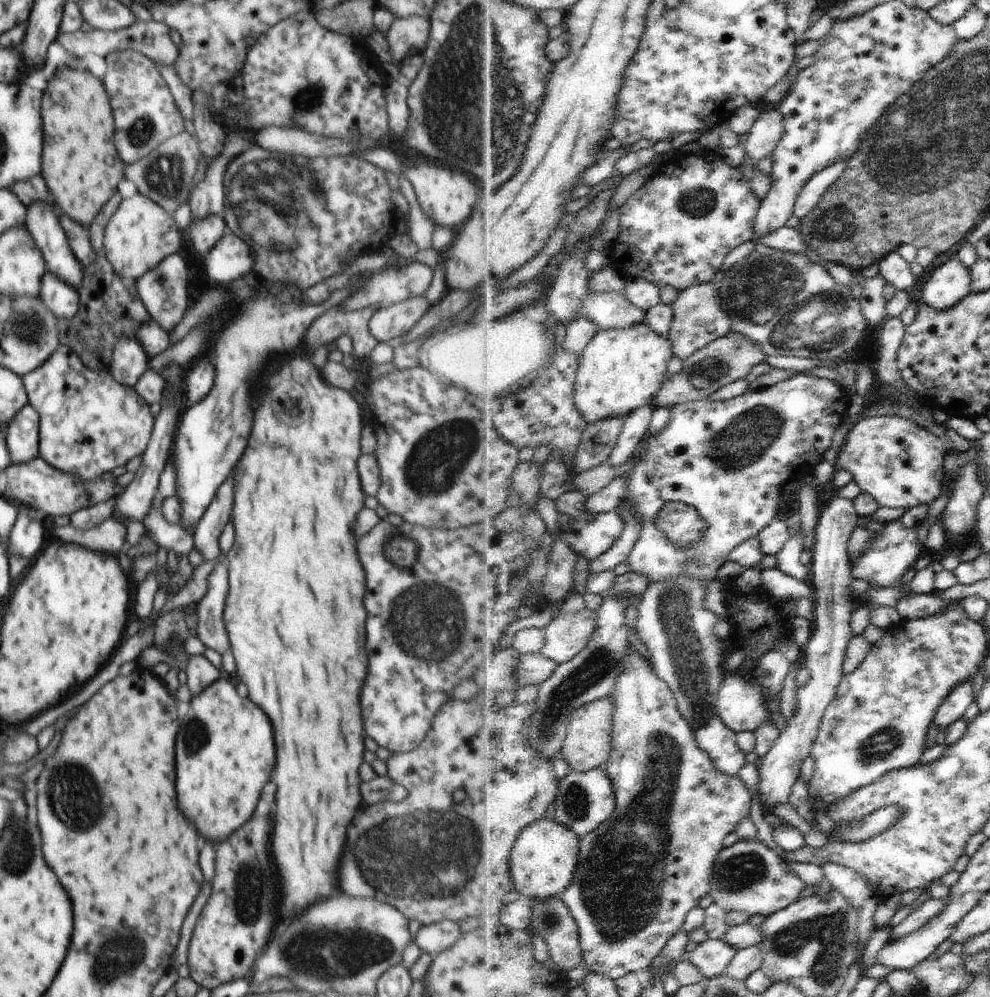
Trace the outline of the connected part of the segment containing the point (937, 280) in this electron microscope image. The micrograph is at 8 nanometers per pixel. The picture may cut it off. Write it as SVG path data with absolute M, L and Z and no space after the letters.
M950 258L932 272L923 290L922 303L937 310L950 309L971 293L971 285L969 270L964 269L957 259Z

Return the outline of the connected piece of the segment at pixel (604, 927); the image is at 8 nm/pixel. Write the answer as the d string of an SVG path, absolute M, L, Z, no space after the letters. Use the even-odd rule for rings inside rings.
M638 639L639 647L631 647L629 654L623 659L624 674L619 679L617 688L612 694L615 713L615 734L613 735L614 751L610 761L605 765L610 777L617 788L618 805L616 813L610 816L600 829L593 831L589 836L581 840L581 863L578 876L573 886L562 896L571 914L578 922L583 952L586 958L584 966L590 972L607 975L612 979L620 979L631 973L644 975L653 966L655 959L662 954L673 940L674 936L686 925L689 915L700 906L702 898L711 895L713 890L714 866L725 850L726 838L737 831L738 826L746 821L752 810L752 792L739 776L730 777L724 775L714 763L712 756L704 748L700 747L694 728L688 719L682 715L677 696L670 684L657 674L654 661L645 650L643 643Z

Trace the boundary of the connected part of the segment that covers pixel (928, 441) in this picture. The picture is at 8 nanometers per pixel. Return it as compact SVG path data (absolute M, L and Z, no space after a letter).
M882 416L882 417L873 417L866 418L865 420L860 420L855 427L849 433L848 439L846 443L840 449L839 458L837 459L838 468L844 468L850 470L852 474L854 474L855 482L859 485L859 487L863 490L863 492L869 493L874 497L874 499L878 502L881 507L886 508L905 508L912 509L916 508L916 506L922 506L922 504L931 504L934 502L942 492L942 481L944 480L944 457L946 453L950 450L955 451L951 446L952 442L949 438L939 438L935 436L935 434L931 434L926 430L926 428L922 428L922 426L918 426L914 420L910 420L908 418L902 418L902 416Z

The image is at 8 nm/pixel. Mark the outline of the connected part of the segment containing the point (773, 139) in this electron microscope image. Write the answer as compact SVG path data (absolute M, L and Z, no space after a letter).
M766 108L750 132L745 150L756 164L764 158L773 159L786 132L786 116L779 109Z

